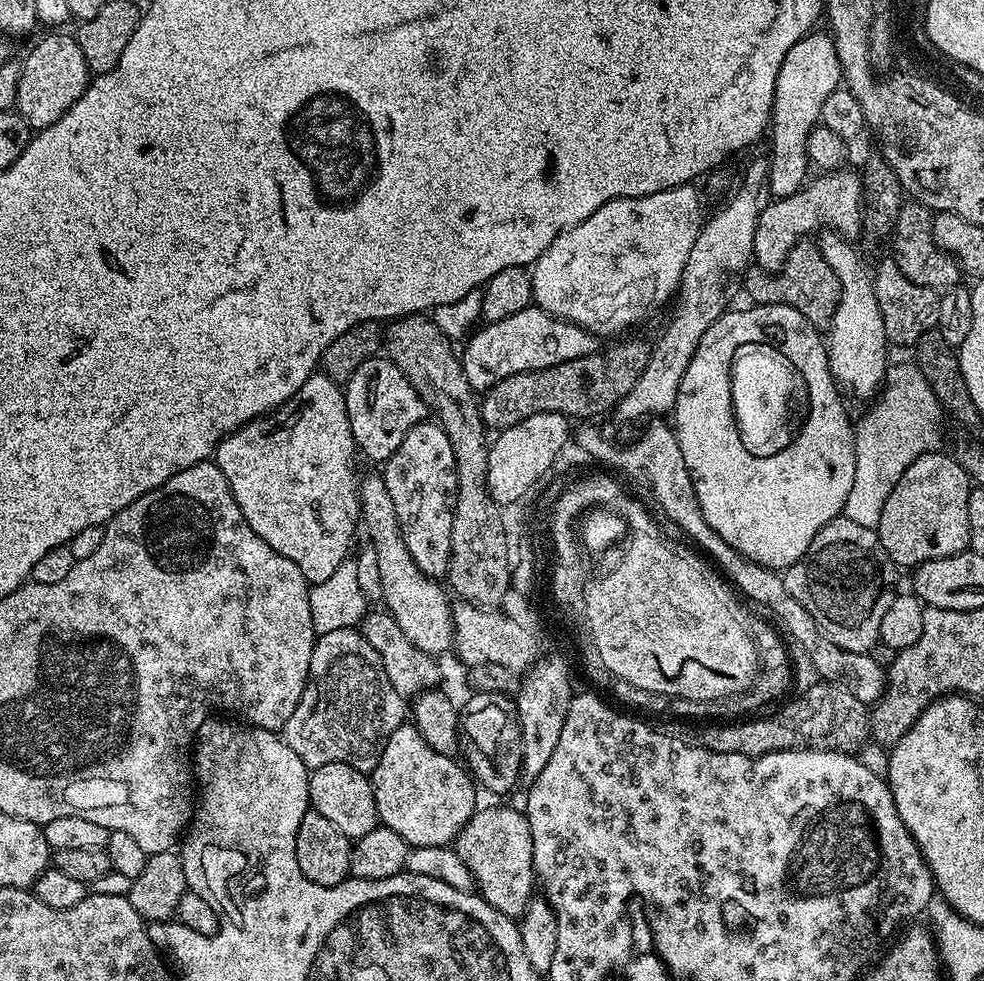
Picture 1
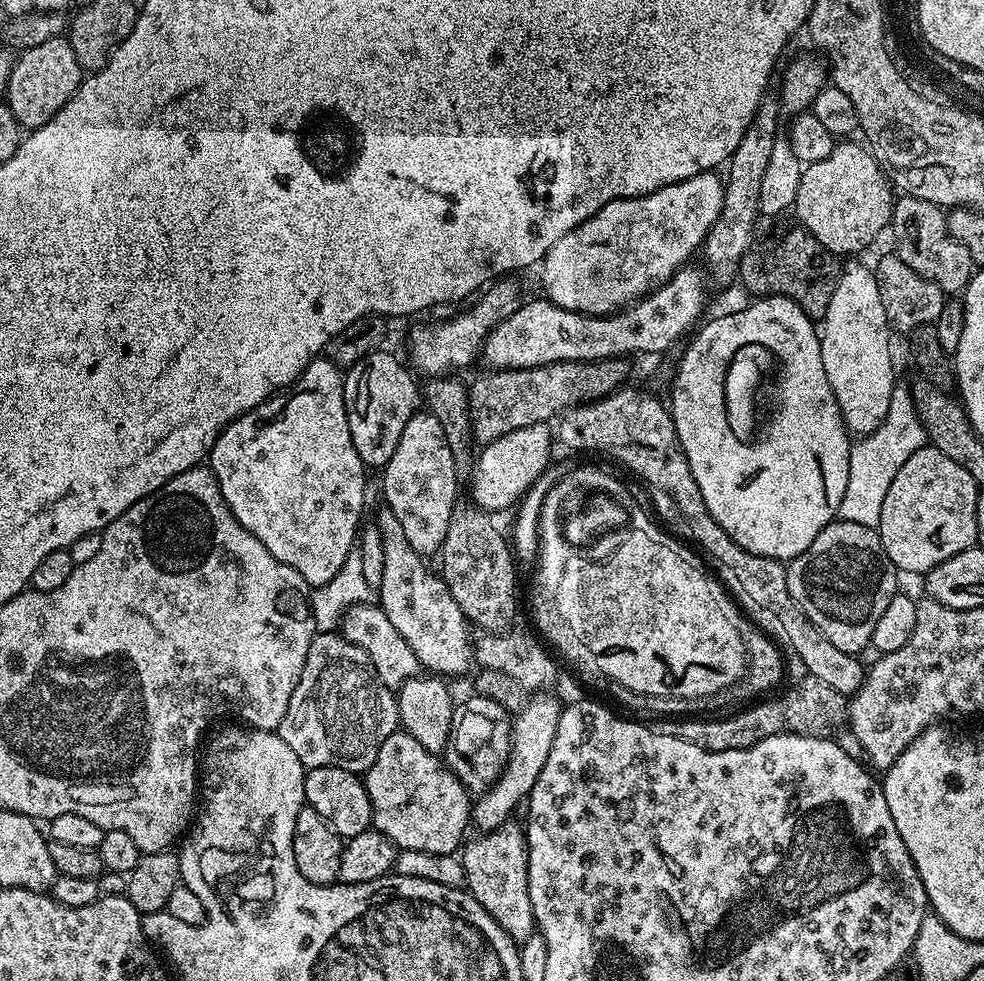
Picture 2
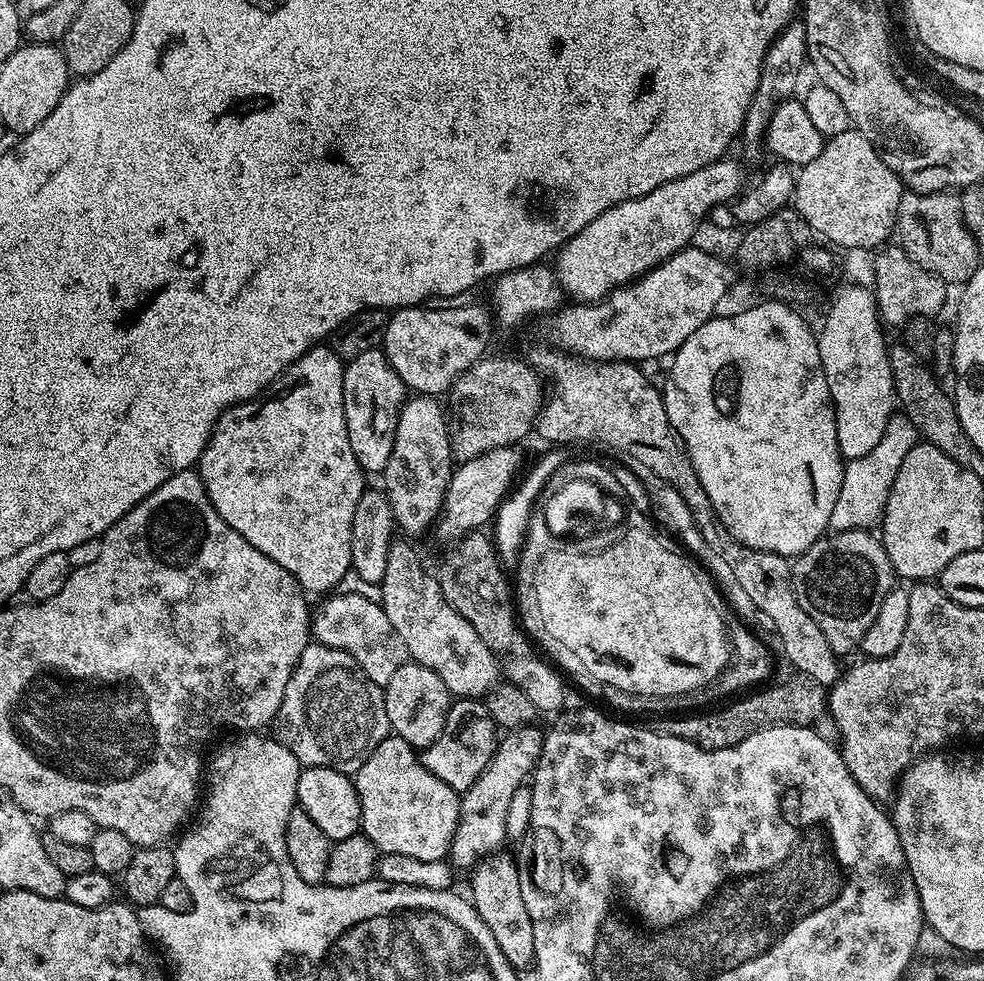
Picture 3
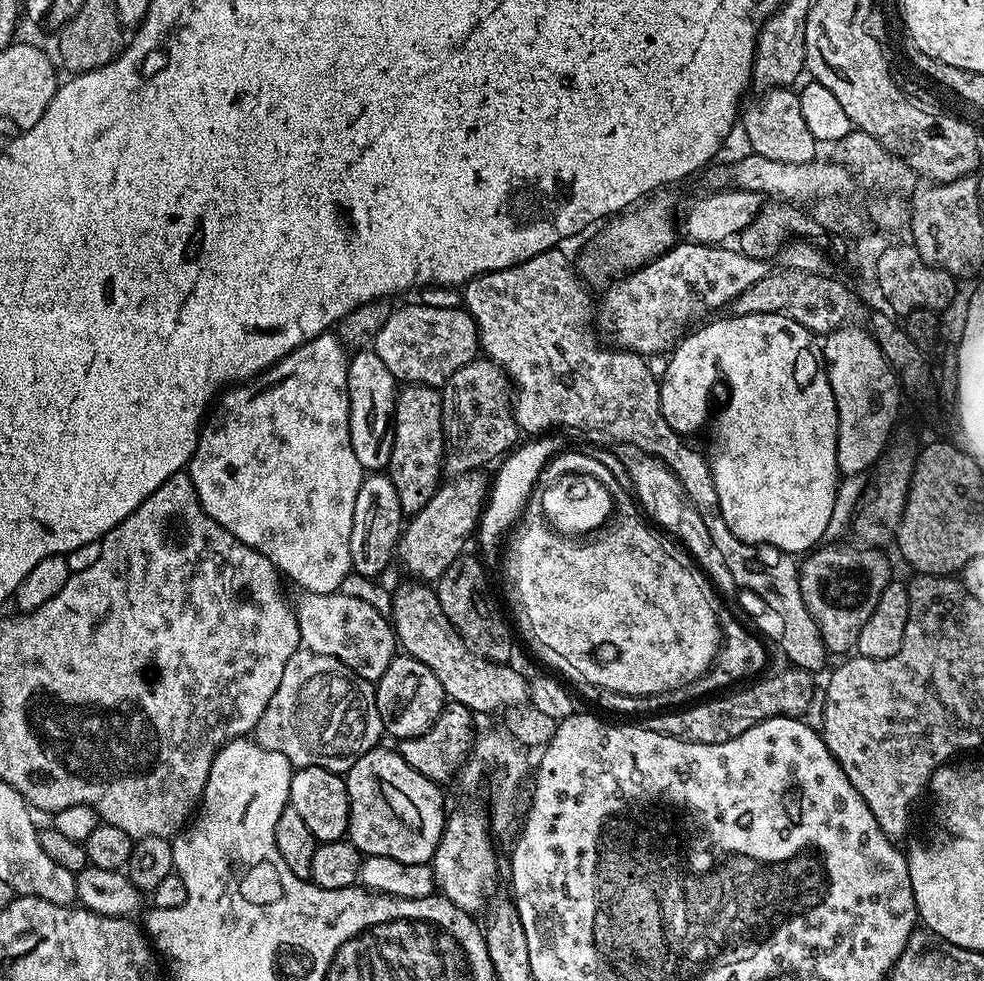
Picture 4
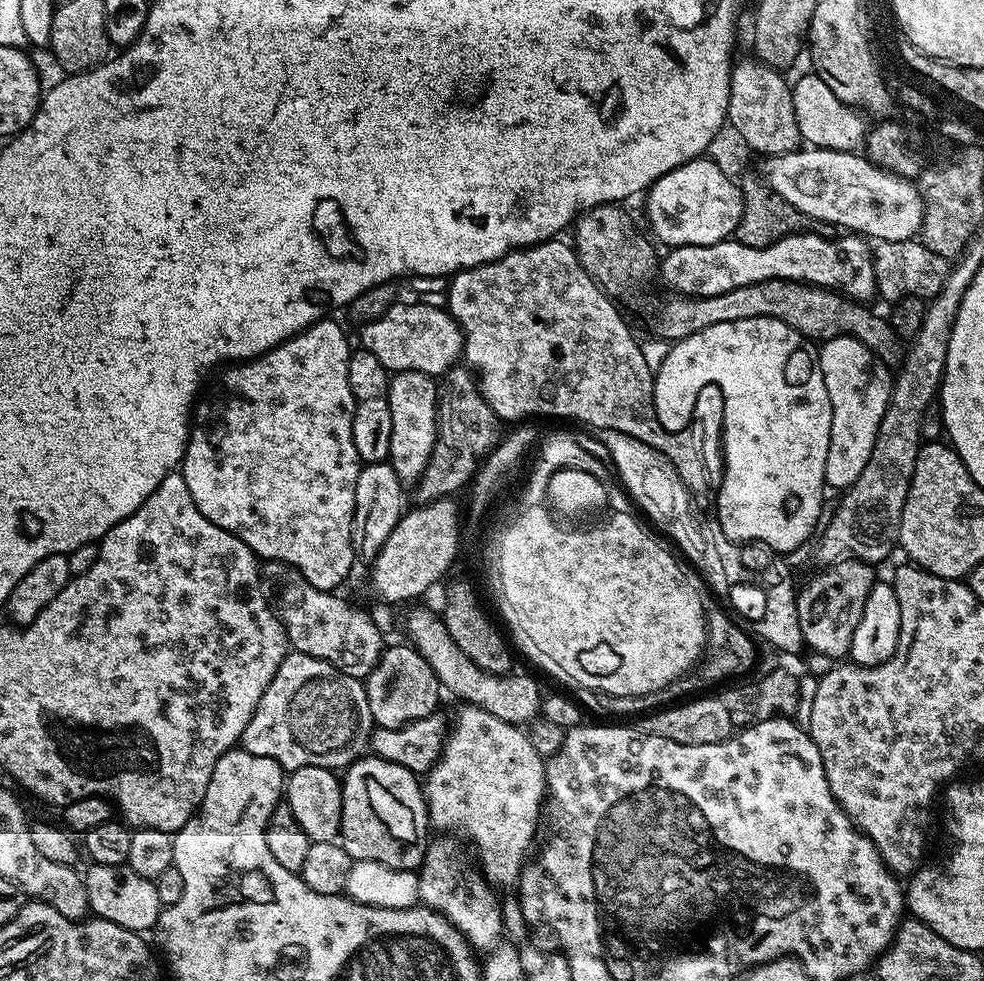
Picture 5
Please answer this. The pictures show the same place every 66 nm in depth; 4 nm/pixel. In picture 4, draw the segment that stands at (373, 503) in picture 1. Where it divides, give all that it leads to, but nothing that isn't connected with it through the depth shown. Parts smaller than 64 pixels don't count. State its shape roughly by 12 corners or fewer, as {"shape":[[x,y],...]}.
{"shape":[[424,582],[395,589],[399,647],[451,703],[503,713],[528,700],[511,663],[482,658]]}

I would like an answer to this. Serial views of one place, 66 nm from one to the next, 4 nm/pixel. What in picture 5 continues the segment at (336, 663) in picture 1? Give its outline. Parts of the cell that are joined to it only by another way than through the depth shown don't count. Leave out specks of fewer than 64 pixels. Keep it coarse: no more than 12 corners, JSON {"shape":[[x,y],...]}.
{"shape":[[292,650],[239,747],[285,770],[369,751],[364,680]]}

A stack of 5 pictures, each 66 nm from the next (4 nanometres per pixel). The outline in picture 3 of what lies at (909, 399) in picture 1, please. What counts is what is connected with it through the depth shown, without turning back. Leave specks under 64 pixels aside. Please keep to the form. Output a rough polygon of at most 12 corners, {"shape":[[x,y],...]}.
{"shape":[[903,414],[847,461],[829,527],[875,529],[918,442]]}

